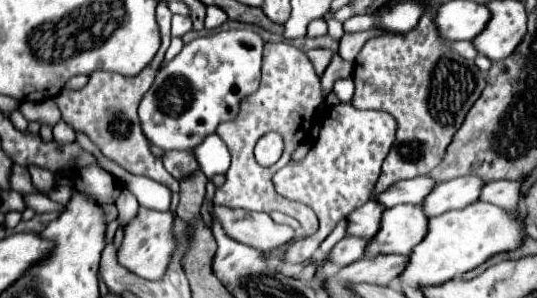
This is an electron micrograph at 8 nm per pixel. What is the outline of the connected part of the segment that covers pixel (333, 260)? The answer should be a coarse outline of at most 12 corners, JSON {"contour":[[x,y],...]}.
{"contour":[[344,237],[328,265],[344,267],[364,255],[368,239]]}

